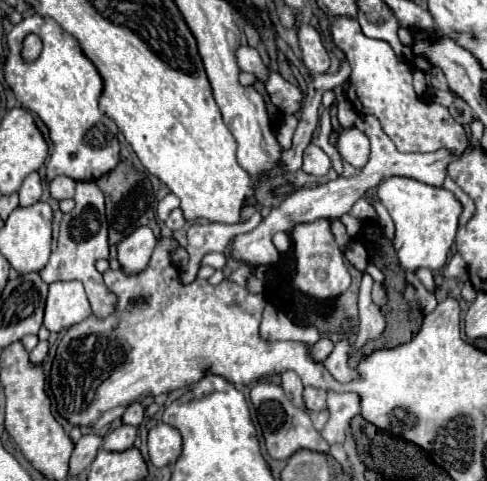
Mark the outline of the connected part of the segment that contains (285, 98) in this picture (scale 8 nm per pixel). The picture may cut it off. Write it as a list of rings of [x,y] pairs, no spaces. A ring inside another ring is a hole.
[[[267,77],[267,81],[263,81],[263,85],[265,85],[267,95],[271,97],[271,103],[277,109],[281,109],[283,113],[297,113],[301,109],[303,93],[293,83],[285,81],[283,77],[275,77],[275,83],[269,83],[269,77]]]

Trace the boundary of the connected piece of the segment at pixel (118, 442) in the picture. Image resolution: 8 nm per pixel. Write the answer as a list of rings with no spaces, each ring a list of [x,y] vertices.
[[[119,425],[113,431],[109,431],[103,439],[103,449],[107,451],[125,451],[129,447],[133,447],[137,435],[137,427],[133,425]]]

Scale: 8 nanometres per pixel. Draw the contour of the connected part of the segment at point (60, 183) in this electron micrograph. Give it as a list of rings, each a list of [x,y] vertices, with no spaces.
[[[65,175],[55,177],[51,181],[51,185],[49,185],[49,191],[51,191],[51,197],[57,199],[57,201],[73,197],[73,193],[75,193],[75,181],[71,177],[65,177]]]

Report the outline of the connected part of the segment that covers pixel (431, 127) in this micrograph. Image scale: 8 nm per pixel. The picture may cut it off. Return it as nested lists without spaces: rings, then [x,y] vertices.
[[[339,17],[333,23],[331,35],[351,65],[351,89],[347,91],[347,99],[353,103],[359,115],[375,115],[399,151],[437,151],[441,147],[447,147],[455,153],[465,151],[469,145],[465,127],[449,115],[447,107],[435,103],[433,99],[423,99],[415,93],[413,65],[401,61],[387,41],[365,37],[357,21],[347,17]]]

